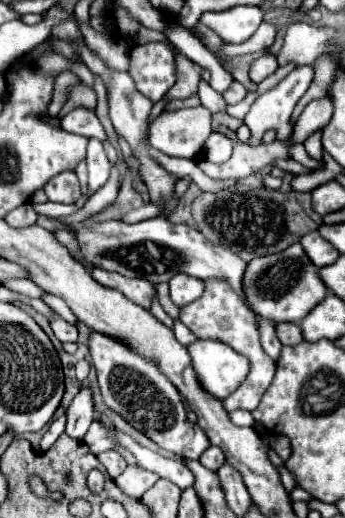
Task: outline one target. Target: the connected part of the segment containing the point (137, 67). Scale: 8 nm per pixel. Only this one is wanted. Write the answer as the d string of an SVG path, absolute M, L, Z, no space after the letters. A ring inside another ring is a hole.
M149 42L135 46L131 54L129 74L143 96L157 102L175 82L173 48L165 42Z

